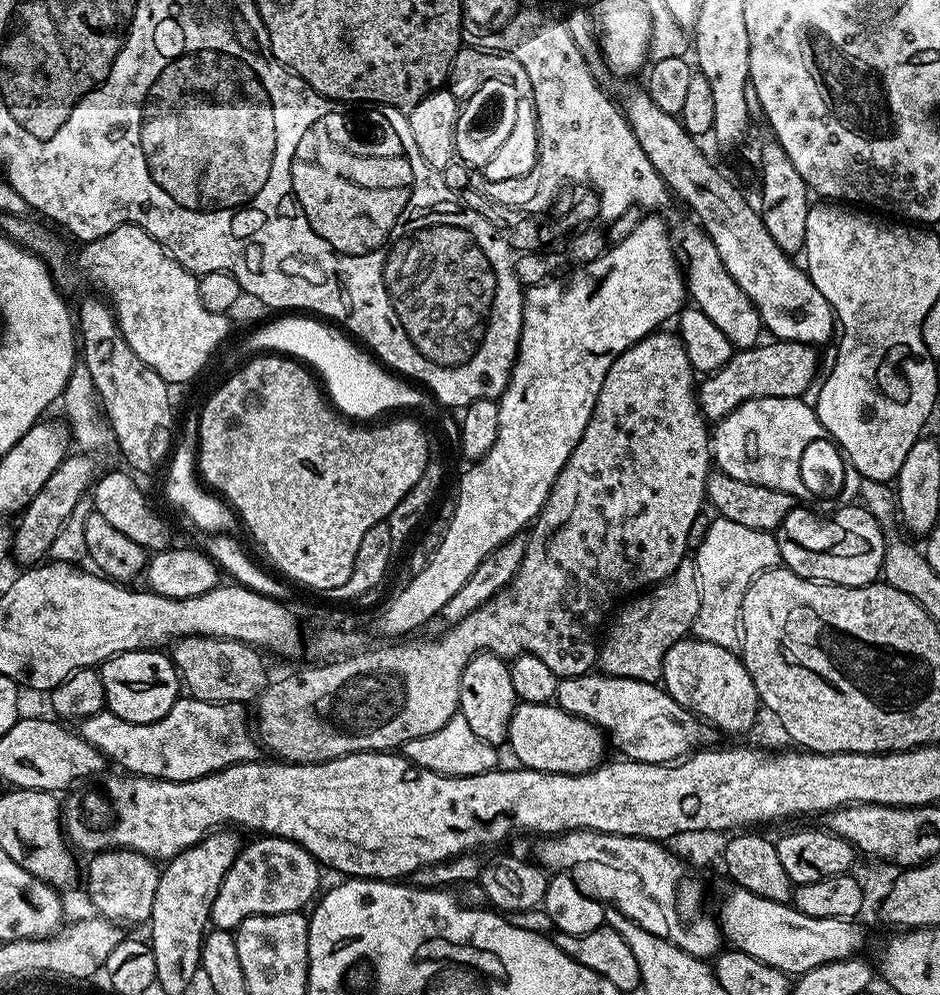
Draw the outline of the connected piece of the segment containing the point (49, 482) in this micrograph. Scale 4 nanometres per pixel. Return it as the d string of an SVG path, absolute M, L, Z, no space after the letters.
M74 452L66 456L58 469L54 470L54 474L46 480L42 489L19 515L20 522L13 529L12 554L14 558L15 556L22 558L24 565L32 566L49 555L50 548L58 532L63 528L65 520L70 516L78 500L93 487L97 479L95 460L93 455Z

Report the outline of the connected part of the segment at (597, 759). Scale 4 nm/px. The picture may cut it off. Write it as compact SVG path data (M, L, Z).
M517 703L508 727L507 747L512 747L517 765L539 772L558 774L582 774L592 772L605 763L606 736L596 725L580 716L562 710L555 703Z

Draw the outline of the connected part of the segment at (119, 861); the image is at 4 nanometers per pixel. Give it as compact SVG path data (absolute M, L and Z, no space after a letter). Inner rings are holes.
M129 848L97 852L88 864L88 900L104 919L124 924L148 922L158 892L161 869L157 861ZM121 920L121 921L120 921ZM124 923L124 924L123 924Z

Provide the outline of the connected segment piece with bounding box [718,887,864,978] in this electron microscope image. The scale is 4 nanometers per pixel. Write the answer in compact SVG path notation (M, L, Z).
M733 887L732 892L724 896L718 911L718 923L723 937L728 940L737 952L750 954L750 958L758 958L758 962L766 962L766 966L774 966L774 970L782 970L789 977L799 978L805 972L818 966L826 966L830 962L850 960L864 944L864 932L856 925L855 919L814 918L810 914L802 914L791 903L774 902L770 898L762 898L758 894L750 894L750 890Z

